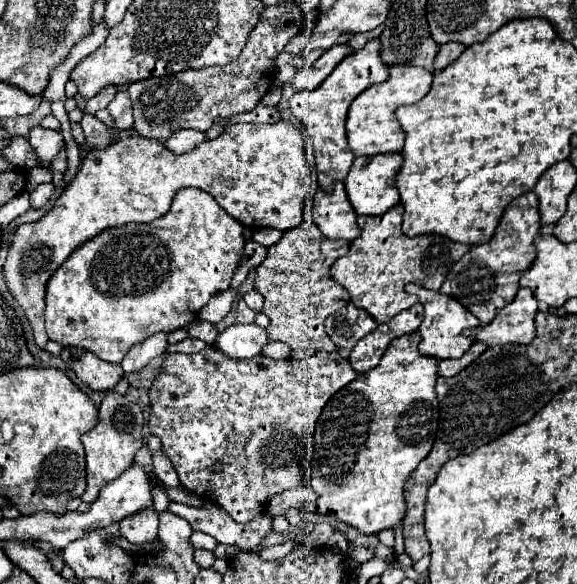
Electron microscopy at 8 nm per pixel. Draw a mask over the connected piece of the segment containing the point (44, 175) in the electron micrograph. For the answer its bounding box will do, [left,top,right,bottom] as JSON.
[27,168,53,192]

